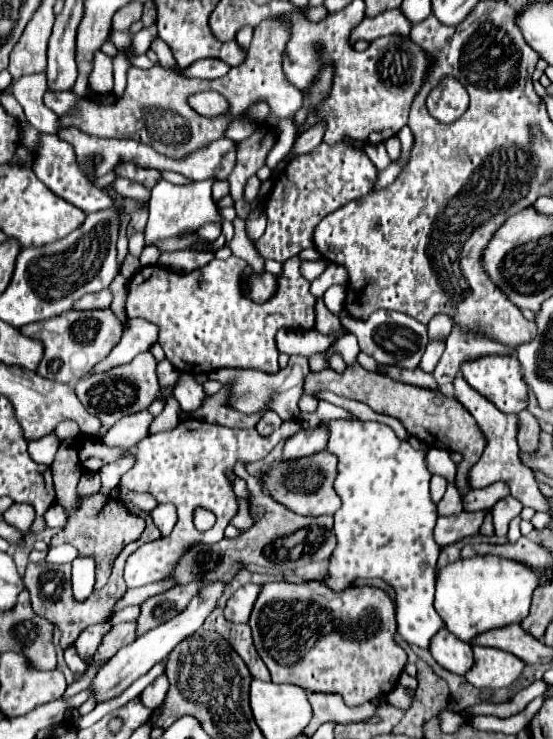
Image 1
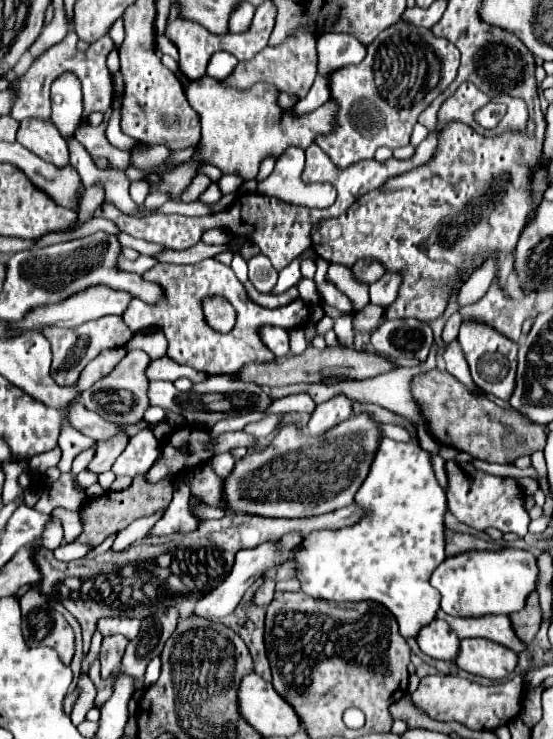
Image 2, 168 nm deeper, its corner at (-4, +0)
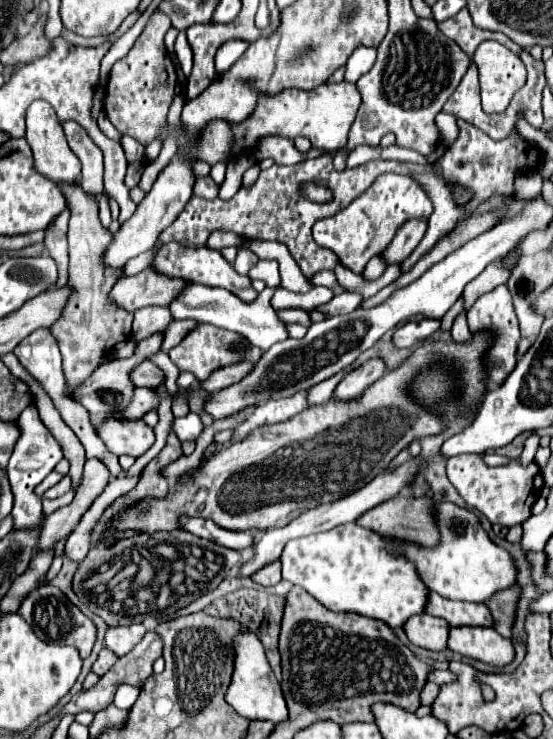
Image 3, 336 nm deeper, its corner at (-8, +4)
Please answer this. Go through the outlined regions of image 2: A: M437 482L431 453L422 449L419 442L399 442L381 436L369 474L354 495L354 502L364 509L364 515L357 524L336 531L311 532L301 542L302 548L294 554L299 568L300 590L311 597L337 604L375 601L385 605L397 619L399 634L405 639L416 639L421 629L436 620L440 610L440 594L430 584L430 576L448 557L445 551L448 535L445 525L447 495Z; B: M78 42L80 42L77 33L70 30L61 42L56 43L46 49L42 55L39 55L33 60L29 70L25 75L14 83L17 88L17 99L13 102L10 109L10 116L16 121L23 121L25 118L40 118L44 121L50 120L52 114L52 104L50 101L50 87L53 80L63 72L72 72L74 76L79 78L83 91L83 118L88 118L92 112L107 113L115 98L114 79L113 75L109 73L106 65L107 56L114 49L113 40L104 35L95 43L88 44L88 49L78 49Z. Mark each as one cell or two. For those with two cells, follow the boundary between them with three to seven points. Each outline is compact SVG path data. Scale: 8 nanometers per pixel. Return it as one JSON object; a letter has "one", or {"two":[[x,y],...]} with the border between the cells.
{"A":"one","B":"one"}

